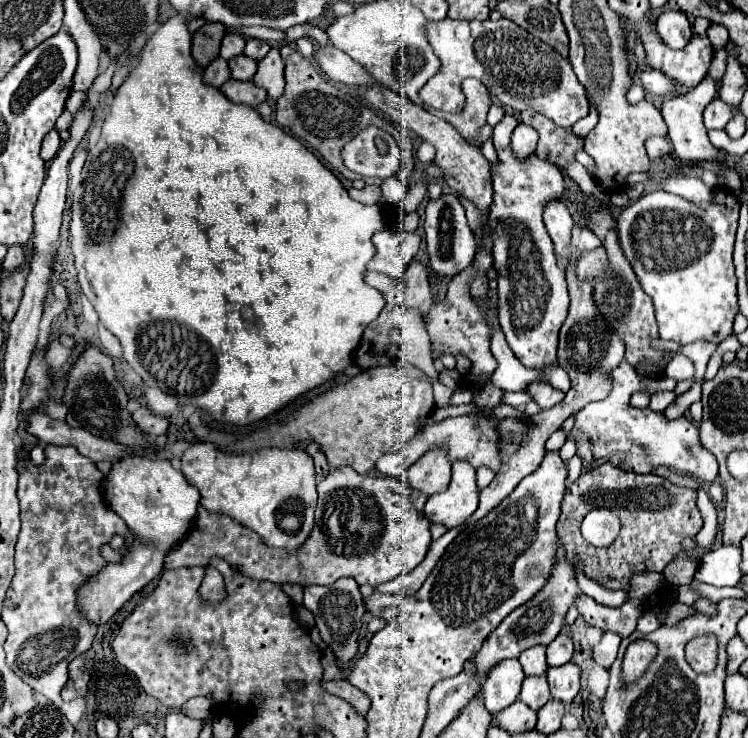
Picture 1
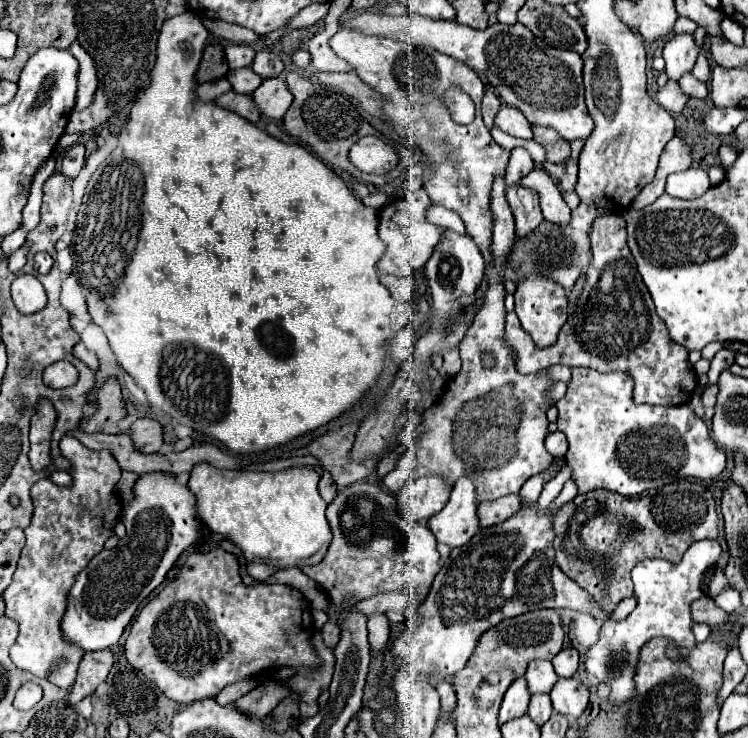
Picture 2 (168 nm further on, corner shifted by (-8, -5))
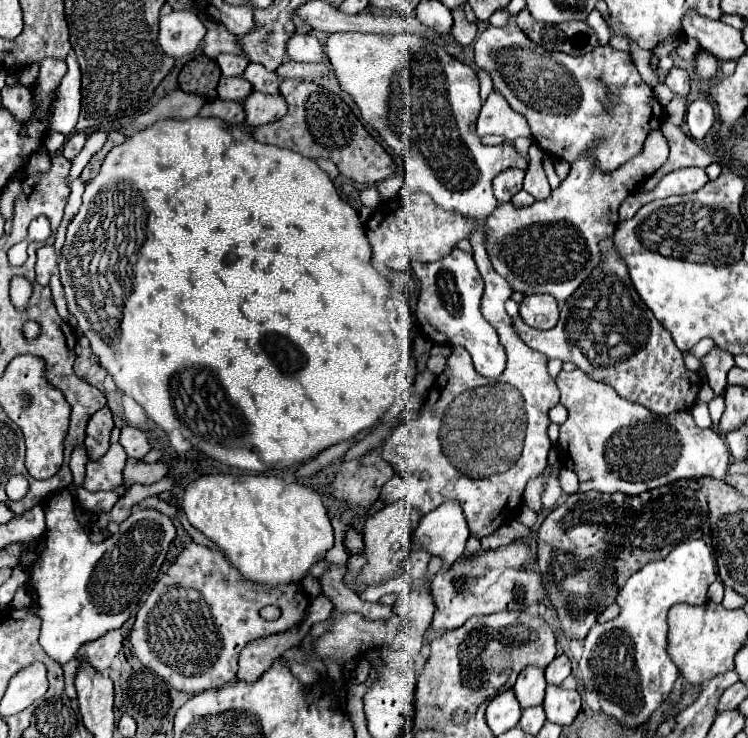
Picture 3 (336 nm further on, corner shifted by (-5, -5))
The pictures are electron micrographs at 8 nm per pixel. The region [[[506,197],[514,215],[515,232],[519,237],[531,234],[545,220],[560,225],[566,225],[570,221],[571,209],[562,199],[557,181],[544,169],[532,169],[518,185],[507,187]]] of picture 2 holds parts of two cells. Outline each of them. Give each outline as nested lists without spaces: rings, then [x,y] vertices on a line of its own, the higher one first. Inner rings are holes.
[[[532,169],[528,175],[520,180],[521,187],[533,189],[538,193],[544,220],[560,225],[568,224],[571,209],[568,208],[557,184],[557,181],[544,169]]]
[[[519,184],[507,187],[506,197],[515,220],[515,232],[525,237],[536,230],[544,220],[538,193]]]

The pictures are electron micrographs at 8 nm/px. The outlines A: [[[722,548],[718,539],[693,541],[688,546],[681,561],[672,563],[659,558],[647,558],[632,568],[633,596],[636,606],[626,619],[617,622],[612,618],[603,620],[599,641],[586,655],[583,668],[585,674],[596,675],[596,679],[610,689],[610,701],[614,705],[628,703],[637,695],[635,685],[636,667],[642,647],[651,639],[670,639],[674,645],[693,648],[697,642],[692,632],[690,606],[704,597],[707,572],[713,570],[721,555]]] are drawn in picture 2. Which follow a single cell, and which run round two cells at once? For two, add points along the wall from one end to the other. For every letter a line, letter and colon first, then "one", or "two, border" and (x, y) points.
A: one

